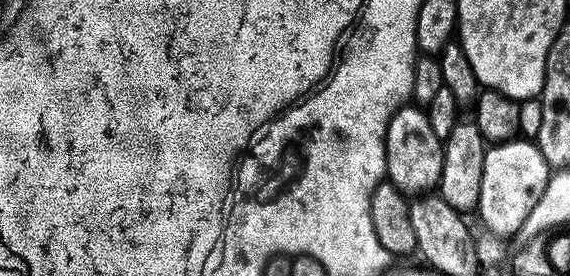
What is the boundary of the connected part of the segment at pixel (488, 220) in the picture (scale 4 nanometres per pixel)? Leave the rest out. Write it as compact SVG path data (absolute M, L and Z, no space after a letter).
M512 139L492 144L487 149L481 171L481 195L477 206L477 214L487 228L484 230L500 239L508 239L514 233L522 234L525 219L529 219L529 211L533 211L537 199L541 199L552 172L534 140Z

